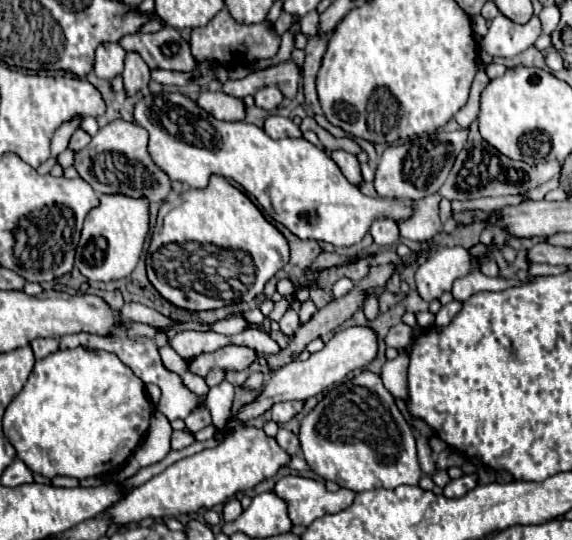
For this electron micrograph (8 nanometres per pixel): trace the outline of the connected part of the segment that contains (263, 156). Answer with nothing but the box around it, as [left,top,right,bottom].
[135,91,411,247]

